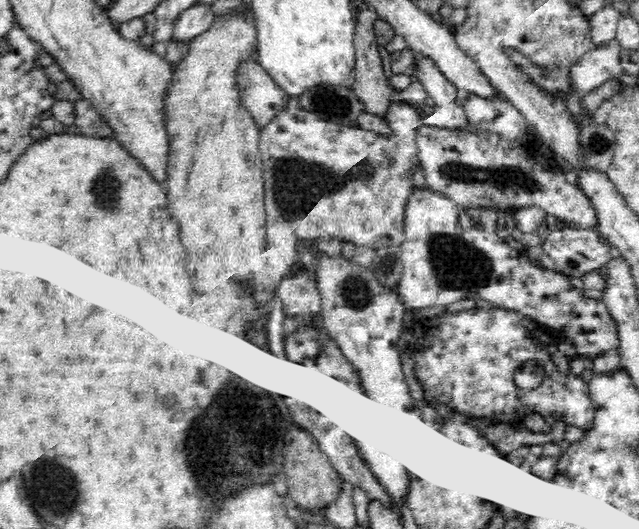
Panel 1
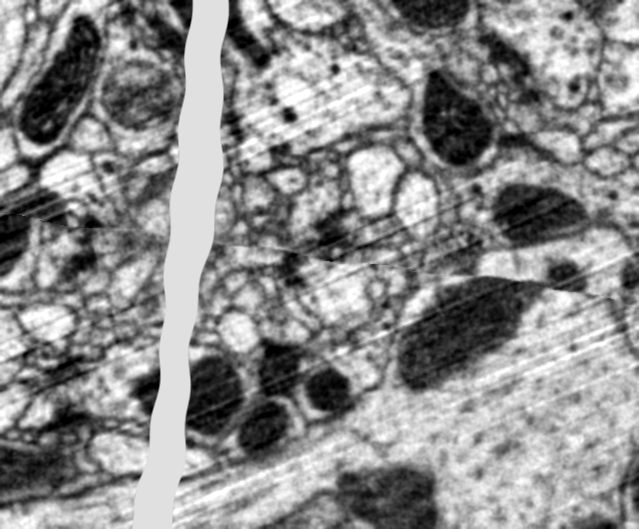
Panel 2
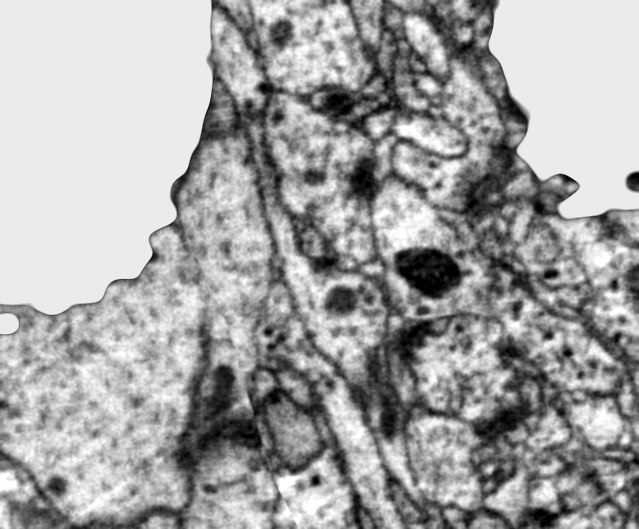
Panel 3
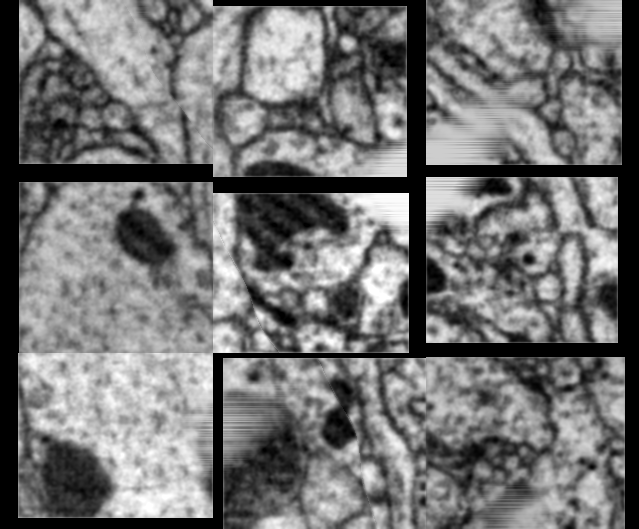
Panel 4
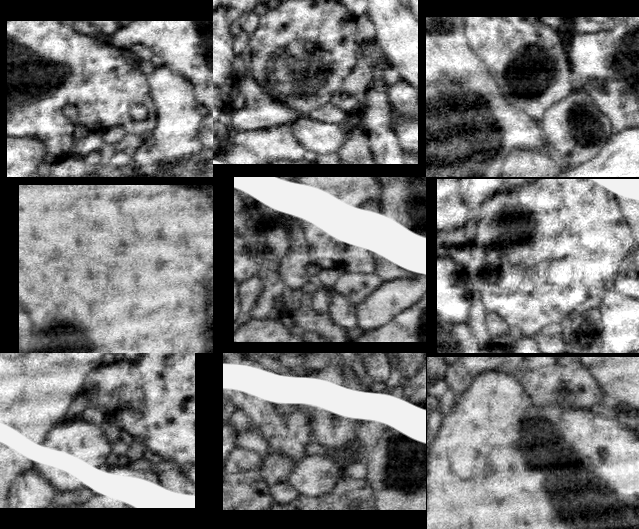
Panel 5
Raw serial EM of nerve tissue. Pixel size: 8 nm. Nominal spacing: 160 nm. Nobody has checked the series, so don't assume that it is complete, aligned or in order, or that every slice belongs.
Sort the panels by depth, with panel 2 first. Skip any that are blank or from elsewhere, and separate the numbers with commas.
2, 5, 4, 1, 3

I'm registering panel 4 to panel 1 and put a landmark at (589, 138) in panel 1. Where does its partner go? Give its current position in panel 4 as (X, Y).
(550, 135)

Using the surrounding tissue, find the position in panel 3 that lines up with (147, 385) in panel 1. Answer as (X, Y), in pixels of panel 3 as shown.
(145, 391)

